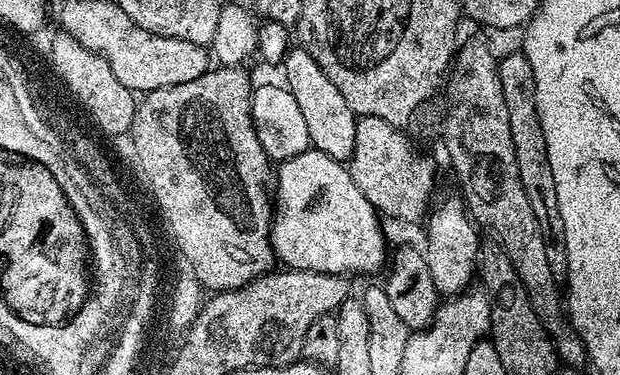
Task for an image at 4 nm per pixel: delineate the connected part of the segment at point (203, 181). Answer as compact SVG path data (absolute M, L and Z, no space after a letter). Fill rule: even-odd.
M238 66L210 68L198 80L147 91L139 99L132 121L136 146L149 173L147 179L160 202L164 202L168 222L172 222L185 254L192 259L191 273L208 292L237 290L269 273L278 262L272 253L274 202L270 197L270 159L252 123L254 82L248 79L246 71Z

